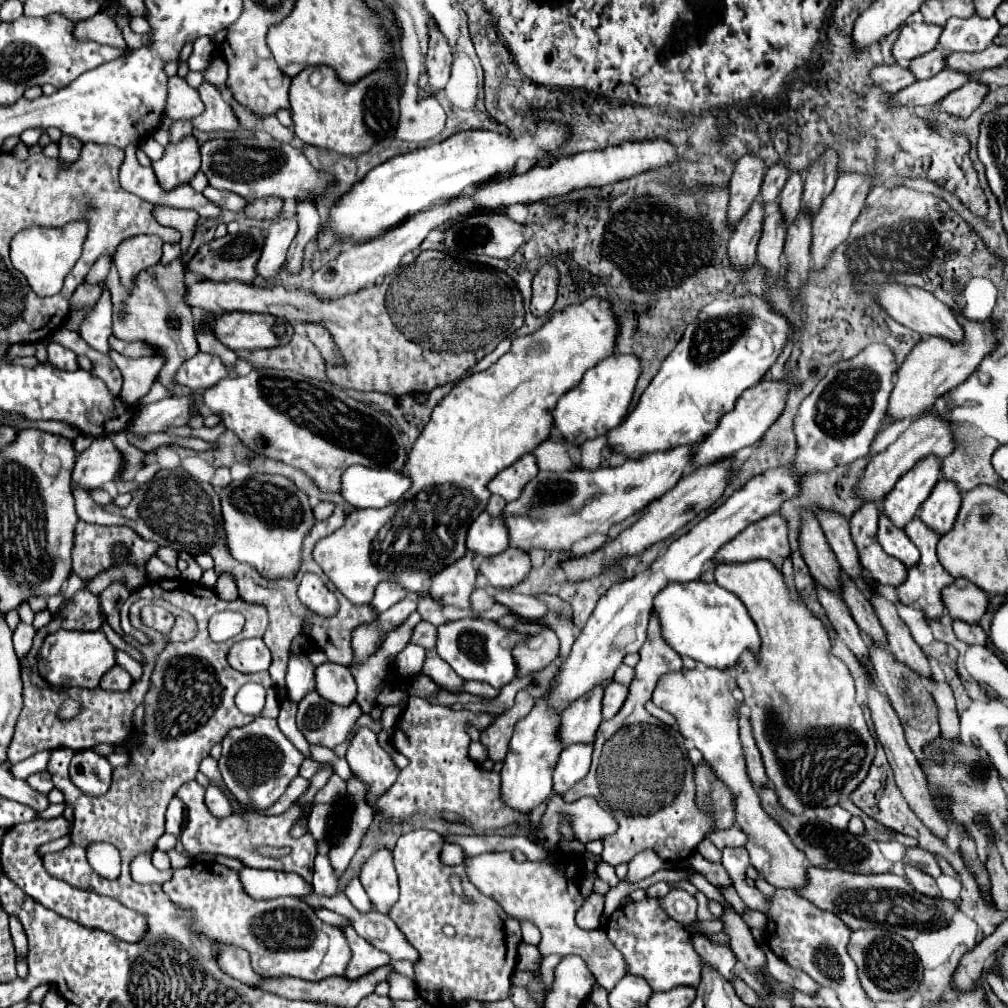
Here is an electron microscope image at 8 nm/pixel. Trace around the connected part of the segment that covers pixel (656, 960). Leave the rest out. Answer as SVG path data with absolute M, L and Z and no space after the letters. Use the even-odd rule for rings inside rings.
M647 898L641 902L627 902L609 916L605 930L613 946L625 958L627 974L643 976L655 992L665 992L677 986L699 986L703 962L693 948L691 934L663 912L659 900Z

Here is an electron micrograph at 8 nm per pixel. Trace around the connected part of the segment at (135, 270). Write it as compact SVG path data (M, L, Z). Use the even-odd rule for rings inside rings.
M151 234L127 238L123 244L119 244L113 260L121 276L121 284L129 286L131 278L137 276L143 268L155 266L161 258L161 246L163 242L159 240L159 236Z

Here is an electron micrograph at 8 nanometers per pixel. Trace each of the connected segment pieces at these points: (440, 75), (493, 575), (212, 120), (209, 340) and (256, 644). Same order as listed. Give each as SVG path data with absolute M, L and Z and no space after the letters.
M429 20L429 52L427 52L427 74L429 74L429 88L441 90L445 88L449 76L451 76L451 64L453 64L453 52L449 46L449 40L439 30L439 26Z
M507 548L493 558L483 558L479 572L495 588L513 588L531 572L531 558L521 548Z
M203 82L199 86L199 96L205 104L205 110L203 110L201 116L191 120L193 128L205 130L205 132L211 132L211 130L239 130L239 122L237 122L237 118L231 110L231 106L223 100L221 92L213 84Z
M205 314L201 318L201 324L197 328L197 342L199 342L199 350L201 352L207 352L207 354L215 354L223 360L223 364L227 364L227 368L233 368L237 364L237 356L233 350L229 350L225 344L221 344L217 338L215 338L215 332L211 328L211 322L213 320L213 314Z
M251 638L251 640L235 642L229 648L227 660L229 660L231 668L249 674L249 672L267 670L271 664L271 652L267 650L267 646L261 638Z

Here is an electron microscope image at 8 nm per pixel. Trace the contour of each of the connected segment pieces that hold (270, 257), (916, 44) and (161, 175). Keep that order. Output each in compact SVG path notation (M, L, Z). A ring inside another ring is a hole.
M295 216L277 220L277 222L271 224L271 228L267 230L267 240L265 240L265 246L263 246L261 260L257 264L259 276L271 278L281 270L281 266L285 262L287 248L293 242L295 236L297 236Z
M911 22L905 24L899 32L897 42L893 44L893 56L899 64L907 64L915 56L923 56L931 52L941 36L941 26L925 24L925 22Z
M185 136L179 142L169 142L165 146L165 154L153 164L153 170L163 190L171 190L177 184L189 182L199 168L201 156L195 136Z

